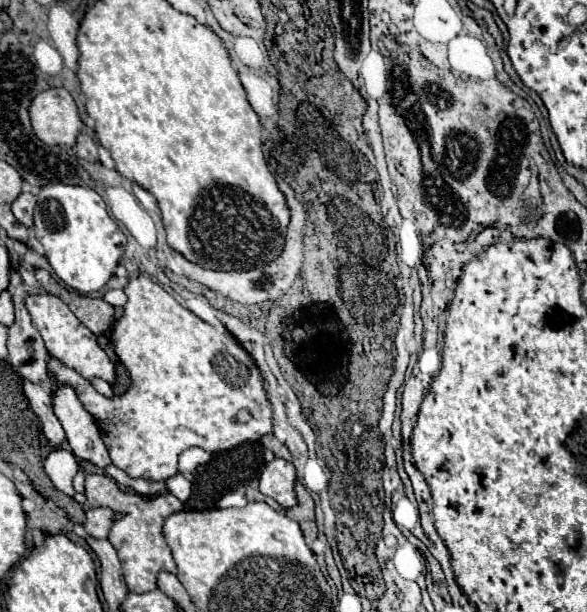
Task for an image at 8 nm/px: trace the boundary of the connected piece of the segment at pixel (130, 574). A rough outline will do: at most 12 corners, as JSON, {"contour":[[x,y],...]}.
{"contour":[[85,477],[85,507],[121,513],[109,531],[131,593],[153,591],[177,571],[163,537],[183,509],[171,493],[121,491]]}

